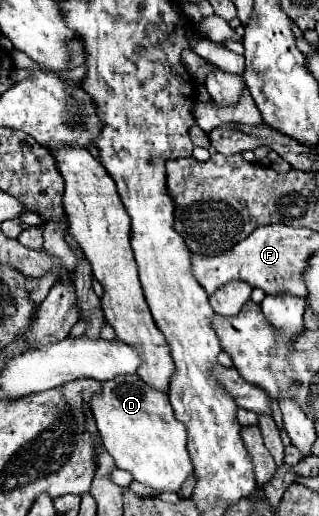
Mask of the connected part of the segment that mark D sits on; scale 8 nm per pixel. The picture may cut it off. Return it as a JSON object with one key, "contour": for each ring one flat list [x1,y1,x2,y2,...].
{"contour":[[135,373,117,375,101,385,101,393,91,397,89,407,97,421,103,445,115,459,115,465,129,471,135,481,149,485,159,493,177,493,183,481,193,473,193,463,187,451,187,429,175,419,167,393,153,391,153,387,143,383]]}

